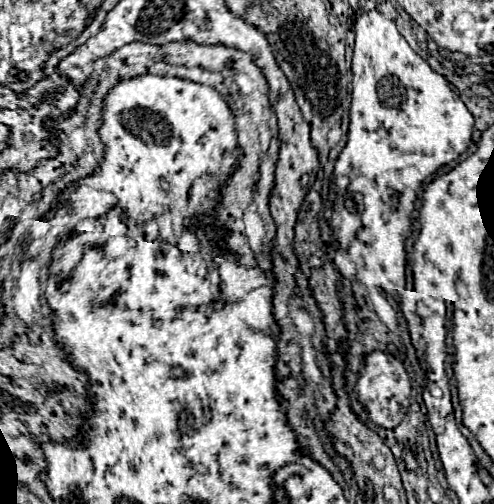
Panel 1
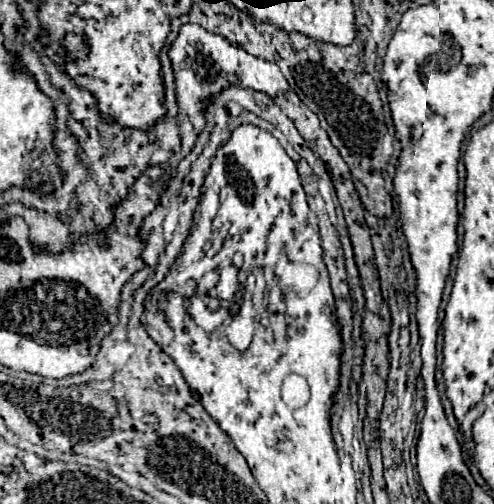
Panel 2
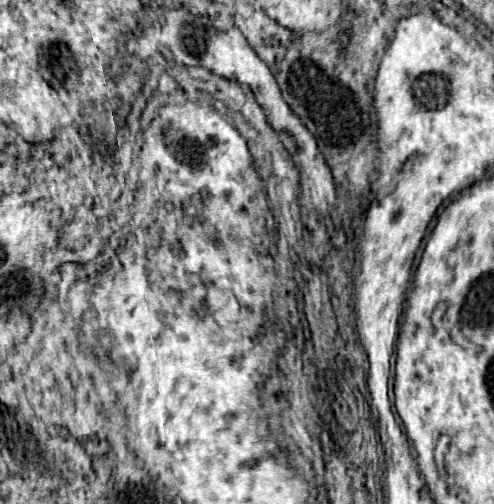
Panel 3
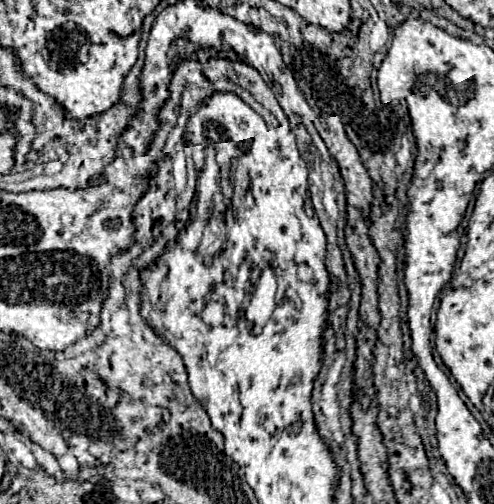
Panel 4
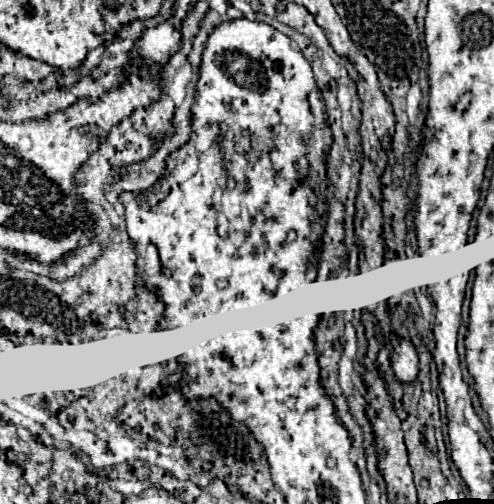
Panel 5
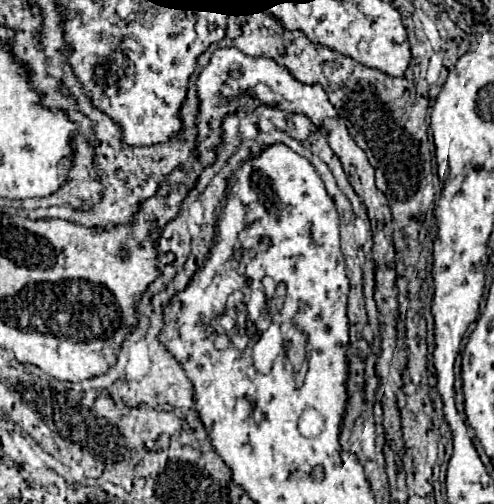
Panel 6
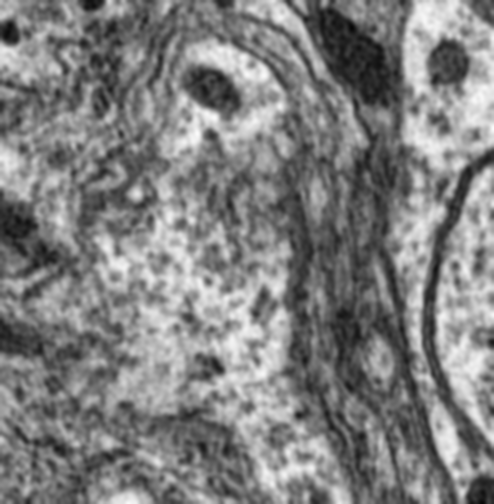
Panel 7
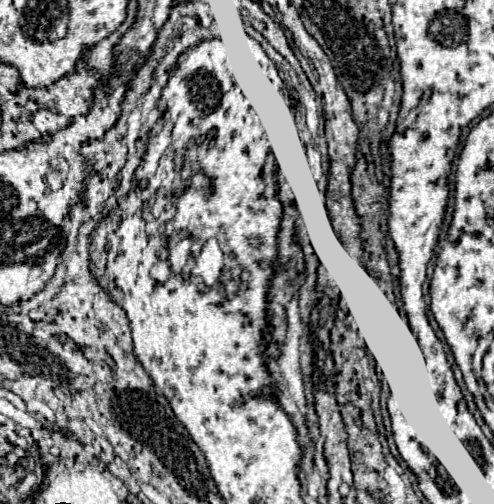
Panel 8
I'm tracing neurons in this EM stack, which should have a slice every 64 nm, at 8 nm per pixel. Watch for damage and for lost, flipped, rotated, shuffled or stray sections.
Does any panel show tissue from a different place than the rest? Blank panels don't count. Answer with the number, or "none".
none

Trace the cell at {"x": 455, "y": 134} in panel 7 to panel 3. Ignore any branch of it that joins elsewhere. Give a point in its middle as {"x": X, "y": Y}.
{"x": 442, "y": 101}

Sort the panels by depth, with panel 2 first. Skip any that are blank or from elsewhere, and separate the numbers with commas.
2, 6, 4, 8, 3, 5, 7, 1

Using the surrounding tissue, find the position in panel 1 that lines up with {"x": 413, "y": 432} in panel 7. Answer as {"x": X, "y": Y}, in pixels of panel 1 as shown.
{"x": 424, "y": 457}

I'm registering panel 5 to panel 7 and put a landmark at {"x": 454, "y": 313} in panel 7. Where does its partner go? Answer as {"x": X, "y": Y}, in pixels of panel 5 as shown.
{"x": 492, "y": 314}

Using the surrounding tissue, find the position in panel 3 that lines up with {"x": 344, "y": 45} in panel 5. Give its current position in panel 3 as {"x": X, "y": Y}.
{"x": 284, "y": 119}

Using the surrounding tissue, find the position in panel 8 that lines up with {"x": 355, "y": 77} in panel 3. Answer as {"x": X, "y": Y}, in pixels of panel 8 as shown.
{"x": 369, "y": 11}

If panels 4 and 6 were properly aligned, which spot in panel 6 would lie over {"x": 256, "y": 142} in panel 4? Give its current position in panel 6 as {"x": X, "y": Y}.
{"x": 281, "y": 190}

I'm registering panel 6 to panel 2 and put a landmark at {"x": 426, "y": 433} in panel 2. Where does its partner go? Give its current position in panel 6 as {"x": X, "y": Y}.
{"x": 460, "y": 464}

